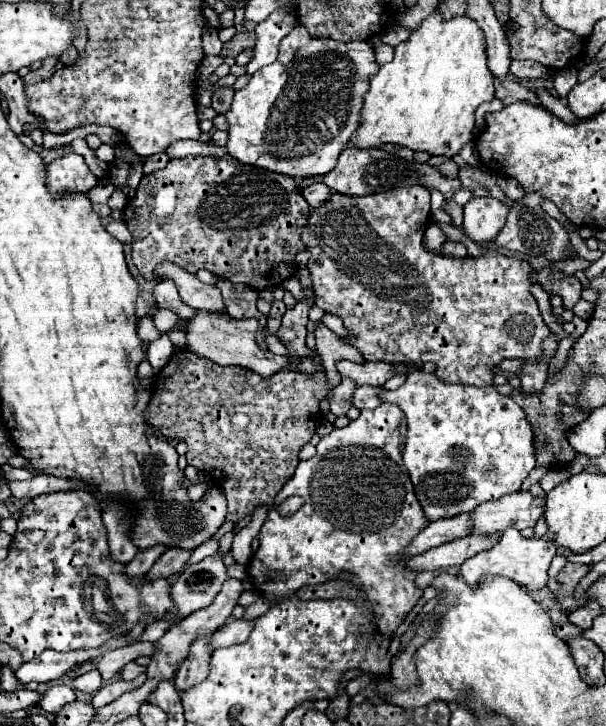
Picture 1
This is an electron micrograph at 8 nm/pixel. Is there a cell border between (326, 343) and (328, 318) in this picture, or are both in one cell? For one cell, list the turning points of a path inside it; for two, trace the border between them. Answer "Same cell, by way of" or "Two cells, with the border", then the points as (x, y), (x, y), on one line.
Two cells, with the border (321, 321), (331, 331), (333, 331), (333, 333), (335, 333), (337, 337), (341, 338)

